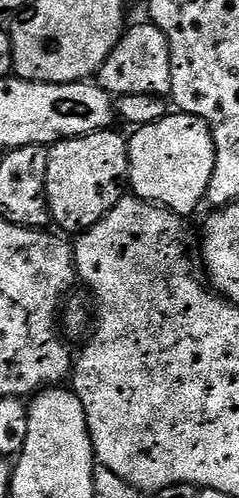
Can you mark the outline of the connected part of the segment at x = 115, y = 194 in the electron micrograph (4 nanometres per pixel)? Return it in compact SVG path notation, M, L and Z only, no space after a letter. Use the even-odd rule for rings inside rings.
M108 127L100 133L69 137L47 149L47 170L43 179L47 212L50 220L56 221L70 235L94 227L124 196L127 141L113 130Z

